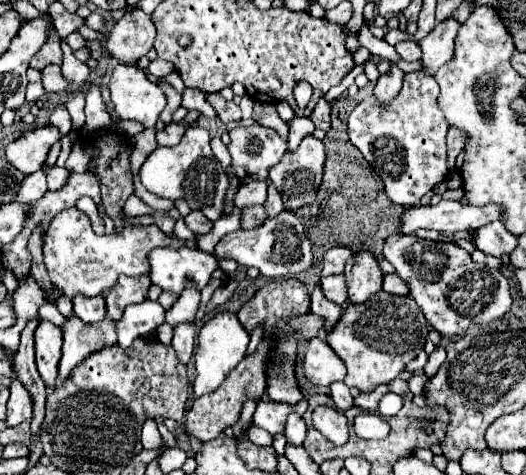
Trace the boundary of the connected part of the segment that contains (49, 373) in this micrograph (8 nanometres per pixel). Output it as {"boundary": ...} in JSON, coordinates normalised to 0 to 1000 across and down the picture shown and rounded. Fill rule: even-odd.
{"boundary":[[[76,676],[65,701],[65,718],[72,781],[87,815],[103,815],[110,789],[110,760],[118,743],[118,688],[91,676]]]}

